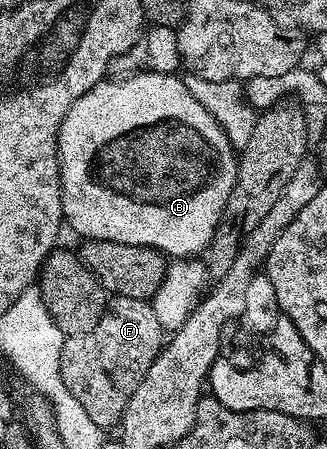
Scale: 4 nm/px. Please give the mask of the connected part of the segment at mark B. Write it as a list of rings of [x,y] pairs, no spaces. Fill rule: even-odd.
[[[142,71],[136,76],[129,77],[128,80],[104,78],[93,85],[88,92],[81,94],[81,98],[73,102],[73,106],[69,106],[69,114],[65,114],[59,127],[59,177],[63,195],[63,219],[66,227],[68,229],[71,227],[83,240],[108,240],[129,246],[149,246],[159,249],[168,258],[195,258],[210,244],[221,214],[225,210],[225,202],[229,202],[229,194],[233,194],[233,186],[237,182],[239,157],[236,149],[230,144],[225,130],[215,120],[213,114],[193,98],[178,75],[169,72]]]

